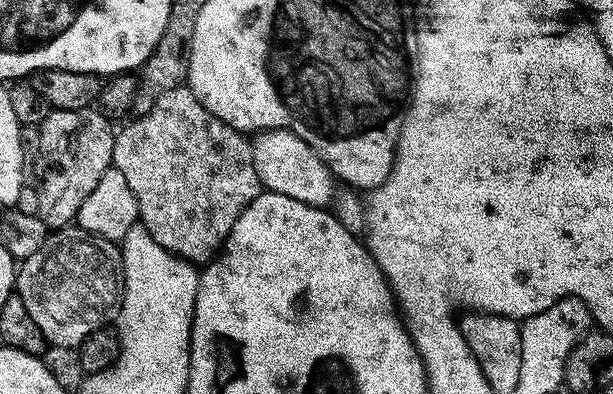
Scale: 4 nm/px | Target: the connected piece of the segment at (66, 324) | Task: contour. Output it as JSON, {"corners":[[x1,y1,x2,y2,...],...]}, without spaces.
{"corners":[[78,226,52,231,41,248,18,265,17,293,48,345,78,349,80,342,93,334,93,330,118,321,123,305,123,249,116,241]]}

